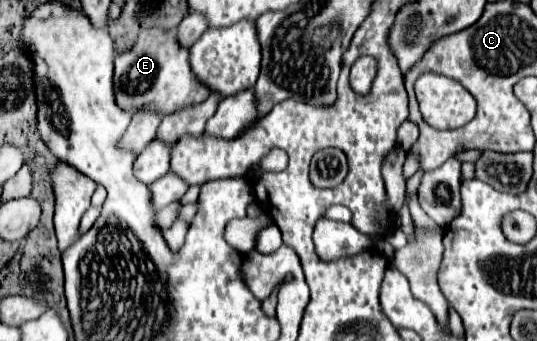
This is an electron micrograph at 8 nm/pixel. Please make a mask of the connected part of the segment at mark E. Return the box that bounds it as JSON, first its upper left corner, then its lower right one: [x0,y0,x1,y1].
[114,28,212,114]

